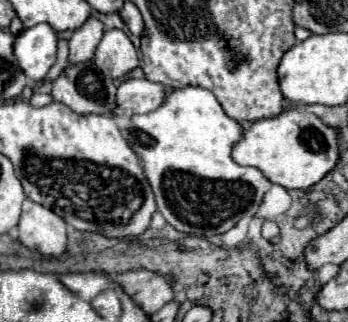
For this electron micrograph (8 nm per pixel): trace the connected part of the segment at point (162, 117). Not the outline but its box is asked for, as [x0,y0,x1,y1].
[128,86,272,238]

